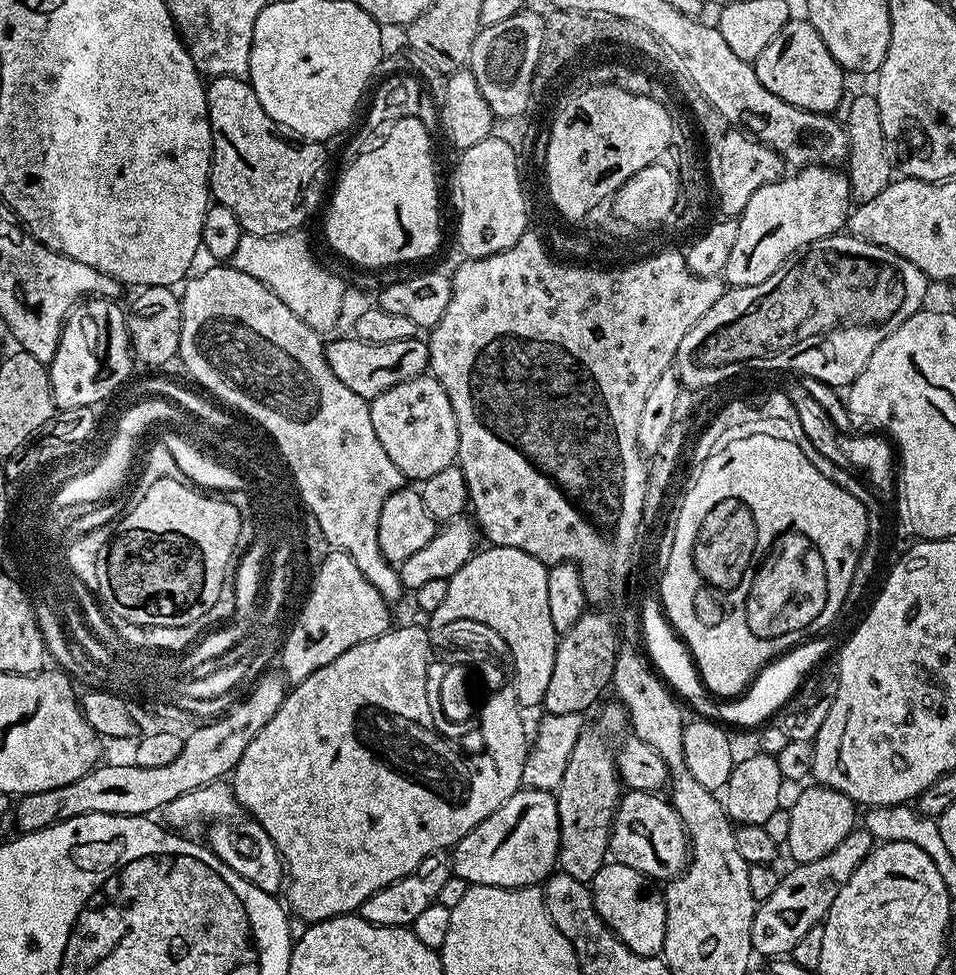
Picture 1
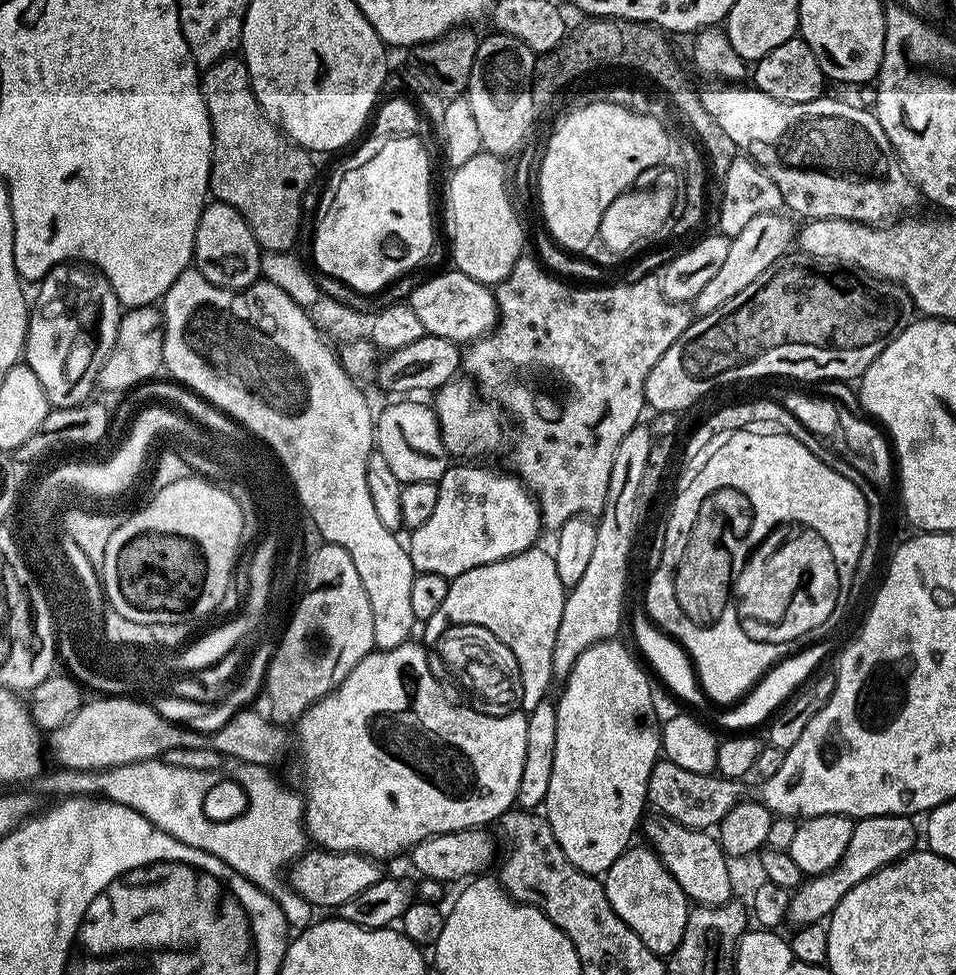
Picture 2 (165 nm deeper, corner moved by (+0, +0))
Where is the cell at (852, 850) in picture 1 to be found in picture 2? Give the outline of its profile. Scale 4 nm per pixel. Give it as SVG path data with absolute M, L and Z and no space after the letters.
M861 816L853 823L850 834L850 846L846 846L846 854L836 863L835 868L823 872L821 876L805 879L792 892L792 901L788 911L788 920L796 926L819 924L827 921L832 911L870 874L879 868L885 868L895 860L901 860L917 847L916 823L911 816Z

